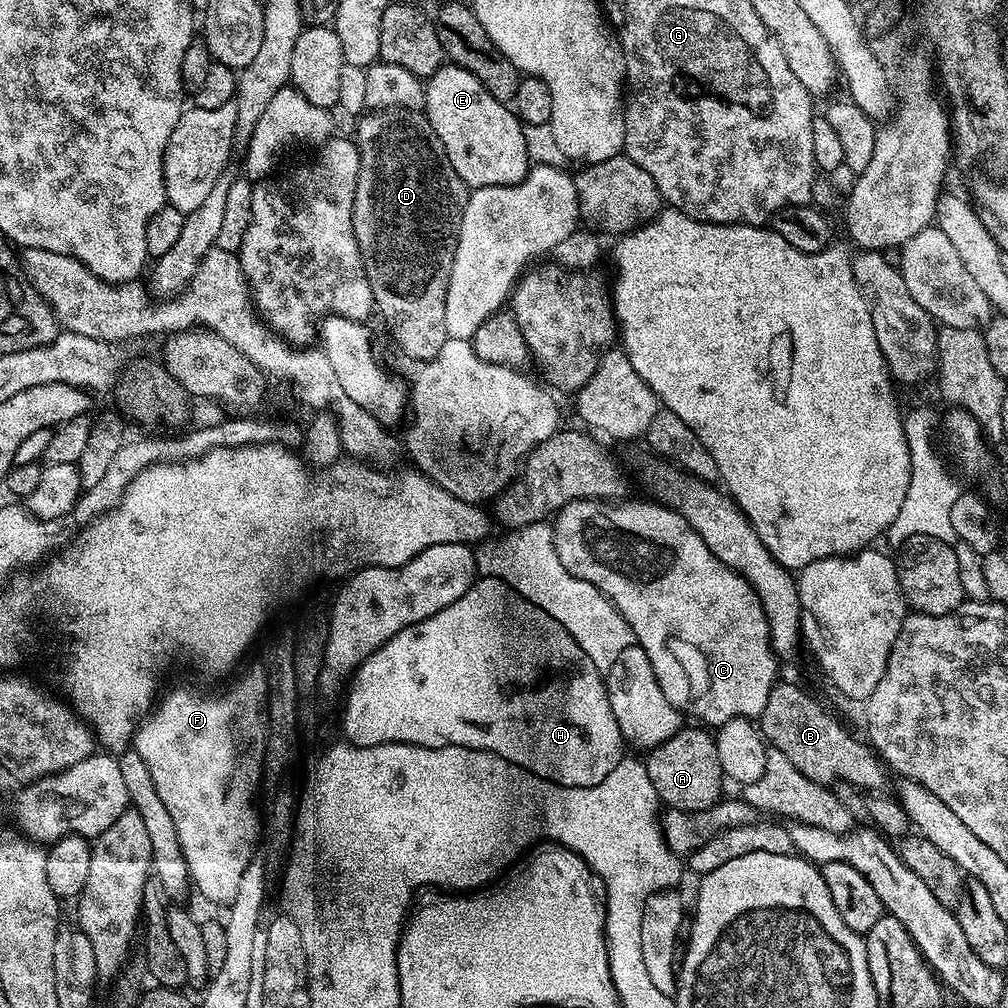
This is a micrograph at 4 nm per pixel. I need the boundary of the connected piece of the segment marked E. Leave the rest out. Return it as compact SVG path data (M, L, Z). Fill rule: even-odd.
M445 63L433 76L427 77L422 111L430 126L434 126L434 134L438 134L450 166L458 170L458 178L469 189L510 186L528 177L530 161L523 137L524 125L511 107L494 98L474 74L454 63Z

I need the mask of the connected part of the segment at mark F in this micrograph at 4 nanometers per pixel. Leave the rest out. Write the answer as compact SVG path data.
M263 667L248 668L229 688L221 692L199 692L196 688L172 688L168 693L165 691L159 697L158 703L151 709L149 715L145 716L136 725L134 733L134 750L142 754L142 762L146 762L150 770L150 778L154 778L154 790L158 790L158 798L162 800L162 806L166 806L171 821L174 822L174 830L178 830L178 842L182 846L182 854L186 858L188 873L192 879L191 887L196 888L212 904L227 906L232 903L234 893L238 891L238 885L242 878L242 870L254 858L252 843L256 840L256 831L262 828L261 821L256 821L256 808L252 805L252 799L256 796L256 783L260 780L260 768L266 764L266 705L268 702L267 674Z

